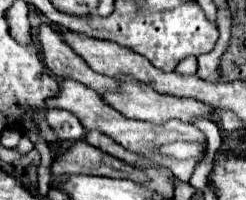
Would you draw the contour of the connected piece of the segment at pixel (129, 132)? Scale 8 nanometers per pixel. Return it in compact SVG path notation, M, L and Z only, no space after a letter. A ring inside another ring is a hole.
M60 79L60 91L52 97L52 99L46 99L46 107L58 107L58 109L66 109L70 113L74 113L80 123L84 125L84 129L98 129L102 131L104 135L112 137L116 143L120 143L124 149L128 151L136 151L136 153L144 153L152 159L158 159L160 163L172 167L172 173L180 179L180 181L188 181L194 167L200 163L200 159L190 159L190 161L170 161L170 159L162 159L160 155L152 153L154 147L160 147L164 143L172 143L172 141L200 141L200 143L206 143L206 137L204 133L200 133L194 125L190 123L180 123L180 121L168 121L168 123L162 123L162 125L154 125L154 123L146 123L146 121L138 121L138 119L128 119L124 117L122 113L118 113L114 107L110 107L108 103L104 103L104 99L100 99L100 95L96 95L96 91L92 91L90 87L74 81L74 79Z

